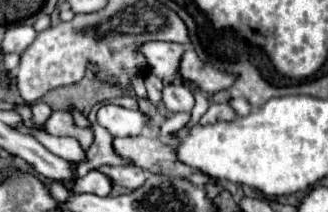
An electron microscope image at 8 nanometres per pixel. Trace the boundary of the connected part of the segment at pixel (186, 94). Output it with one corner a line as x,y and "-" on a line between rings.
169,83
163,87
163,105
169,113
177,113
177,111
189,113
193,109
193,103
195,99
189,87
175,85
175,83

